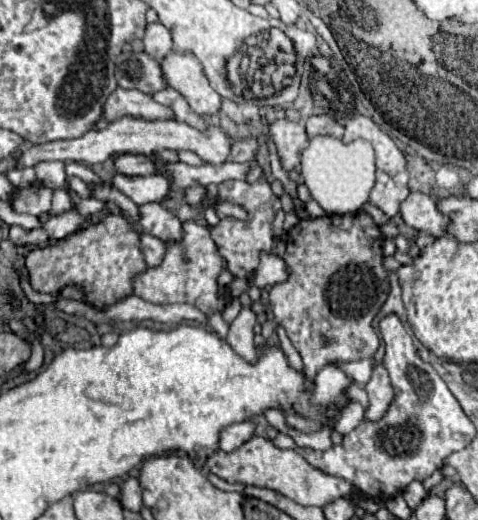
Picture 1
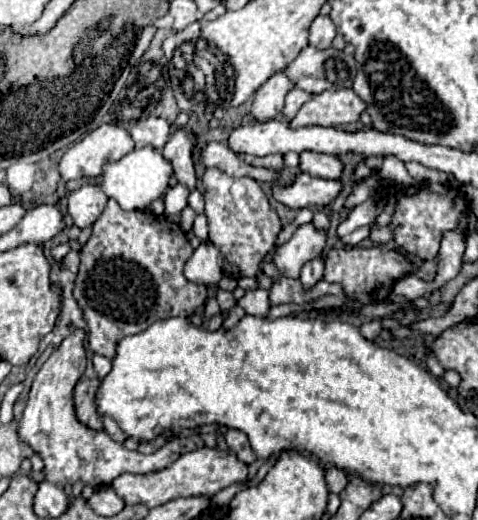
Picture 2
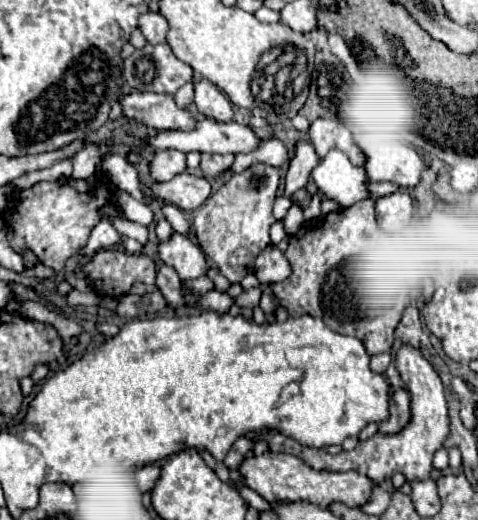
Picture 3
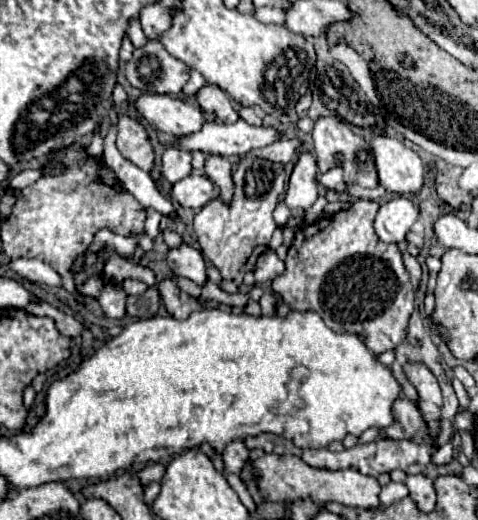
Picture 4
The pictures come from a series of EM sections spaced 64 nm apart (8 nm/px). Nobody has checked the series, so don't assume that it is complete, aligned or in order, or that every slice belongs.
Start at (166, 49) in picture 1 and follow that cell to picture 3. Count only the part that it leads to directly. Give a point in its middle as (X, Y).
(153, 26)

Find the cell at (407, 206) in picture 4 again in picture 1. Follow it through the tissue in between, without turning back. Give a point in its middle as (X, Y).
(390, 191)

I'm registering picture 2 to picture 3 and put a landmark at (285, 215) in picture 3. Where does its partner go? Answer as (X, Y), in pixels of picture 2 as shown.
(192, 215)

